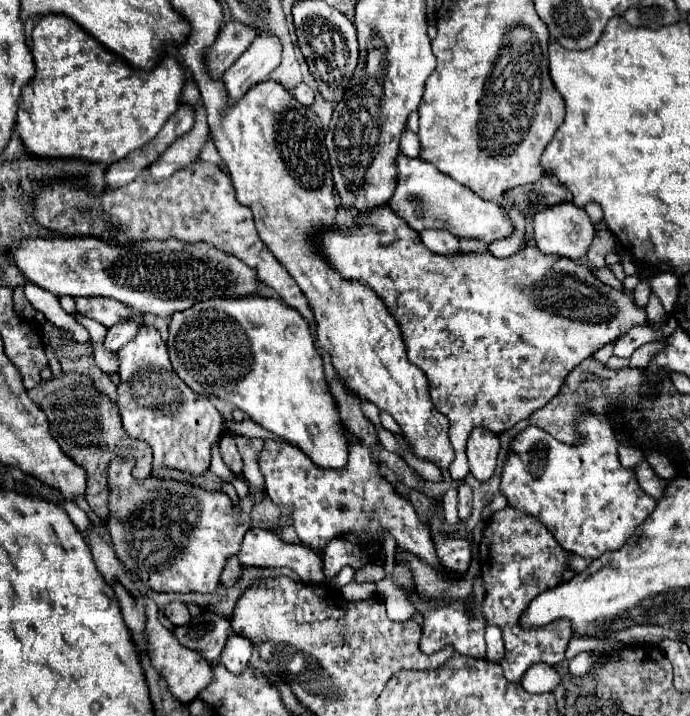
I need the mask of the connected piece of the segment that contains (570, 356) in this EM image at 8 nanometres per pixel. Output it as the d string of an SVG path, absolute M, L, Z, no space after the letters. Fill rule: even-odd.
M386 204L384 206L378 206L378 208L372 208L368 212L360 212L356 208L338 206L338 210L336 210L336 224L332 228L326 228L326 230L316 232L314 234L314 242L316 242L316 250L320 252L320 256L324 256L324 260L328 260L328 266L334 272L338 272L340 276L344 276L344 280L346 278L348 280L356 280L356 282L362 282L364 286L372 288L376 292L376 296L380 296L384 300L384 304L390 310L390 314L394 316L394 320L398 320L398 326L402 330L404 344L408 348L408 360L412 364L416 364L428 376L428 382L430 382L430 398L432 398L436 410L442 412L448 418L448 422L450 422L450 442L452 442L454 452L456 452L456 458L454 458L454 462L448 468L450 474L452 474L452 480L462 480L468 474L466 442L468 442L468 436L470 436L470 432L474 428L484 428L484 430L490 430L494 434L500 434L500 432L512 428L518 420L524 420L534 410L546 406L558 394L564 378L568 376L568 372L572 368L576 368L580 364L580 360L592 356L606 342L620 338L632 326L636 326L636 324L648 324L644 310L636 308L634 302L624 292L614 290L614 288L602 284L594 276L594 272L588 266L580 264L580 262L564 260L560 256L542 254L534 244L528 244L526 248L522 248L518 254L514 254L510 258L496 258L488 250L486 252L460 252L460 254L452 254L452 256L434 254L434 252L430 252L422 244L418 232L412 230L402 218L398 218ZM348 222L352 222L352 228L350 230L344 230L344 224L348 224Z

